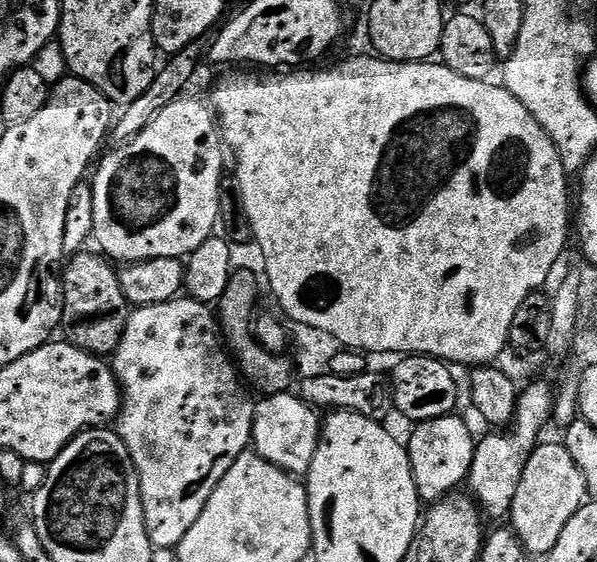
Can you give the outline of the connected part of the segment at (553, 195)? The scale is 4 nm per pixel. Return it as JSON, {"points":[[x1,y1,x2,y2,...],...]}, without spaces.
{"points":[[369,54,369,55,370,55,370,56,354,56,354,57,352,57,352,58,351,58,351,60,342,60,342,61,340,61,340,62,339,62,339,64,334,64,334,65,332,65,332,66,331,66,331,68,322,68,322,69,320,69,320,70,319,70,319,72,306,72,306,71,310,71,310,70,290,70,290,71,287,71,287,72,286,72,286,73,285,73,285,74,266,74,266,77,262,77,262,76,253,76,253,74,252,74,252,73,250,73,250,72,246,72,246,71,250,71,250,70,238,70,238,71,235,71,235,72,238,72,238,73,236,73,236,74,235,74,235,76,226,76,226,77,224,77,224,78,223,78,223,80,222,80,222,81,220,81,220,82,219,82,219,84,218,84,218,85,216,85,216,86,215,86,215,88,214,88,214,100,213,100,213,99,212,99,212,107,213,107,213,110,214,110,214,114,215,114,215,116,217,116,217,118,218,118,218,127,219,127,219,129,220,129,220,131,221,131,221,133,222,133,222,138,223,138,223,141,224,141,224,144,225,144,225,147,226,147,226,148,227,148,227,149,229,149,229,151,230,151,230,148,231,148,231,150,232,150,232,151,234,151,234,152,235,152,235,154,236,154,236,155,238,155,238,196,239,196,239,198,240,198,240,199,242,199,242,212,243,212,243,214,244,214,244,215,246,215,246,220,247,220,247,222,248,222,248,223,250,223,250,232,251,232,251,234,252,234,252,235,254,235,254,240,255,240,255,242,256,242,256,243,258,243,258,248,259,248,259,250,260,250,260,251,262,251,262,256,263,256,263,258,264,258,264,259,266,259,266,276,265,276,265,272,264,272,264,280,265,280,265,283,266,283,266,280,267,280,267,282,268,282,268,283,270,283,270,292,271,292,271,294,272,294,272,295,274,295,274,296,275,296,275,298,276,298,276,299,278,299,278,304,279,304,279,306,280,306,280,307,282,307,282,308,283,308,283,310,284,310,284,311,286,311,286,312,287,312,287,314,288,314,288,315,290,315,290,316,291,316,291,318,290,318,290,320,291,320,291,321,293,321,293,323,295,323,295,324,306,324,306,325,307,325,307,326,309,326,309,327,310,327,310,328,315,328,315,329,316,329,316,330,318,330,318,331,323,331,323,332,324,332,324,334,330,334,330,335,331,335,331,336,332,336,332,338,336,338,336,339,338,339,338,340,339,340,339,342,340,342,340,344,341,344,341,347,342,347,342,348,343,348,343,349,346,349,346,350,353,350,353,351,356,351,356,352,360,352,360,353,363,353,363,354,371,354,371,353,370,353,370,352,402,352,402,353,398,353,398,354,409,354,409,355,412,355,412,356,431,356,431,357,432,357,432,358,436,358,436,359,437,359,437,360,445,360,445,361,446,361,446,363,447,363,447,364,449,364,449,365,451,365,451,366,459,366,459,365,458,365,458,364,470,364,470,365,469,365,469,366,490,366,490,365,493,365,493,364,494,364,494,363,495,363,495,361,497,361,497,360,498,360,498,359,499,359,499,357,501,357,501,354,502,354,502,351,504,351,504,350,505,350,505,348,507,348,507,346,508,346,508,345,509,345,509,343,510,343,510,331,511,331,511,330,512,330,512,318,516,318,516,310,520,310,520,306,521,306,521,305,522,305,522,303,523,303,523,302,524,302,524,298,528,298,528,297,529,297,529,296,533,296,533,295,535,295,535,293,537,293,537,292,538,292,538,291,539,291,539,289,541,289,541,288,538,288,538,287,540,287,540,286,541,286,541,284,542,284,542,283,544,283,544,282,545,282,545,280,546,280,546,279,548,279,548,278,549,278,549,276,550,276,550,271,552,271,552,270,553,270,553,268,554,268,554,267,556,267,556,266,557,266,557,264,558,264,558,259,560,259,560,258,561,258,561,256,562,256,562,251,564,251,564,250,565,250,565,248,566,248,566,239,568,239,568,238,569,238,569,236,570,236,570,239,571,239,571,236,572,236,572,184,569,184,569,182,568,182,568,181,566,181,566,179,568,179,568,173,567,173,567,170,566,170,566,167,565,167,565,166,564,166,564,162,563,162,563,161,562,161,562,159,561,159,561,158,560,158,560,154,559,154,559,153,558,153,558,151,557,151,557,150,556,150,556,146,555,146,555,145,554,145,554,143,553,143,553,142,552,142,552,138,548,138,548,134,547,134,547,133,546,133,546,131,544,131,544,129,543,129,543,128,542,128,542,127,541,127,541,126,540,126,540,122,536,122,536,118,532,118,532,114,528,114,528,110,524,110,524,106,523,106,523,105,522,105,522,103,520,103,520,102,519,102,519,101,518,101,518,99,516,99,516,98,515,98,515,96,513,96,513,94,512,94,512,93,510,93,510,92,509,92,509,90,507,90,507,88,505,88,505,86,503,86,503,85,502,85,502,84,501,84,501,83,498,83,498,82,495,82,495,84,490,84,490,83,491,83,491,81,490,81,490,80,489,80,489,79,484,79,484,80,473,80,473,79,472,79,472,78,464,78,464,74,456,74,456,70,452,70,452,69,451,69,451,68,447,68,447,67,446,67,446,65,445,65,445,63,442,63,442,62,423,62,423,63,420,63,420,64,395,64,395,63,394,63,394,61,393,61,393,60,383,60,383,59,381,59,381,58,379,58,379,57,378,57,378,56,377,56,377,55,374,55,374,54]]}

